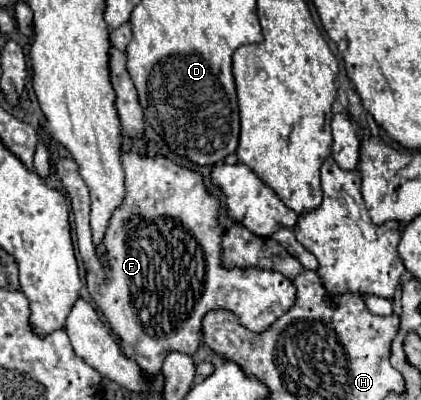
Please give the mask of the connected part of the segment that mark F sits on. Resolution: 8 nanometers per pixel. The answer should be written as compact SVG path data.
M149 143L147 157L137 153L123 153L123 169L127 197L111 217L109 233L105 237L109 257L101 259L95 253L95 245L91 241L89 189L79 175L79 167L73 159L63 159L57 165L61 183L71 199L77 247L87 271L87 291L107 319L123 353L139 365L145 377L155 377L161 373L167 353L179 351L193 355L197 351L201 343L201 321L203 315L211 309L229 309L245 327L261 333L293 305L297 289L285 275L269 269L225 269L221 265L221 227L217 221L219 201L207 193L201 173L179 167L173 161L161 157L155 143Z

